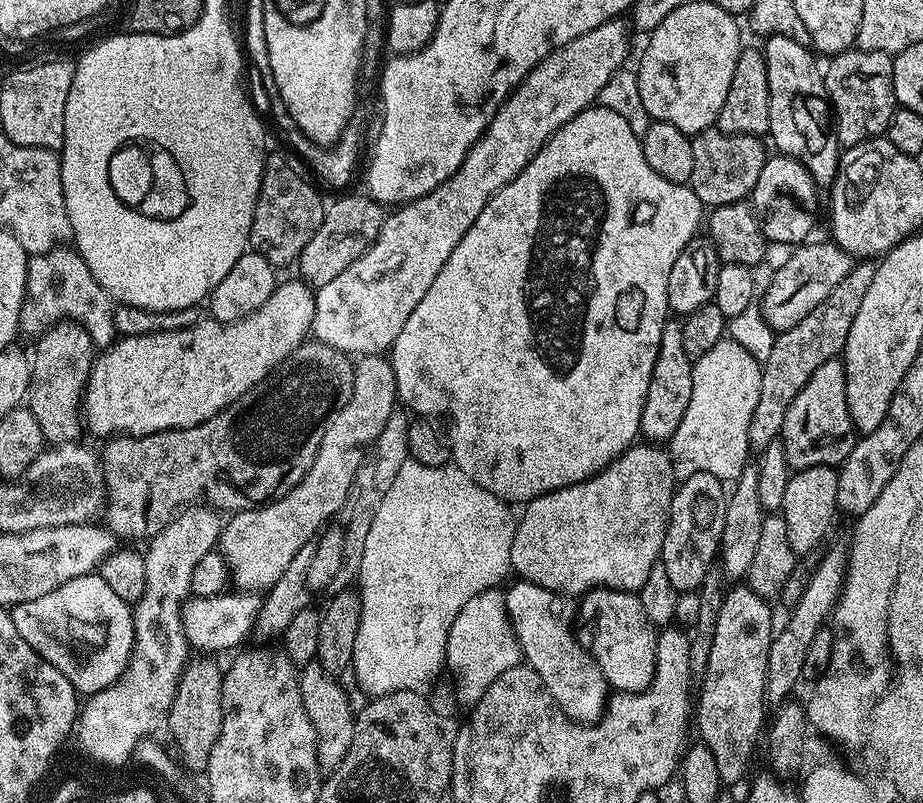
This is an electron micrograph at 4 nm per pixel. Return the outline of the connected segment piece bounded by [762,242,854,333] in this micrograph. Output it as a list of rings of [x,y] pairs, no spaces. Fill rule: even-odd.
[[[805,242],[796,247],[794,254],[784,263],[782,268],[774,274],[770,288],[762,297],[762,307],[769,326],[777,333],[790,330],[790,326],[798,326],[818,302],[826,302],[826,298],[834,291],[834,286],[850,274],[854,257],[846,250],[842,250],[834,242],[828,244],[812,244]]]

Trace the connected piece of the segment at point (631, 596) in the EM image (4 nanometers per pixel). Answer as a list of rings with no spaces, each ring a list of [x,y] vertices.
[[[593,588],[579,601],[579,619],[592,623],[590,651],[608,680],[609,689],[616,692],[645,692],[651,685],[656,669],[657,629],[646,618],[636,592],[621,592],[619,588]]]

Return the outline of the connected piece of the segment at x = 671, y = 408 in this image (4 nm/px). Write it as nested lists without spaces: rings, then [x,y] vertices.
[[[670,318],[662,330],[662,342],[658,346],[658,358],[654,362],[654,374],[650,374],[650,390],[642,406],[640,436],[648,442],[668,442],[685,417],[690,403],[690,394],[694,387],[690,354],[686,354],[686,345],[682,340],[684,325],[679,319]]]

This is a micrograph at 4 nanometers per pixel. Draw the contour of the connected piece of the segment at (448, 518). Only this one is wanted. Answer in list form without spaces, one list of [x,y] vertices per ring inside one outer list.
[[[409,459],[398,470],[398,478],[394,480],[394,486],[386,490],[382,500],[382,506],[378,506],[378,514],[374,514],[374,523],[370,526],[370,534],[366,534],[366,550],[362,550],[362,566],[358,577],[358,591],[360,594],[360,625],[358,626],[358,638],[354,640],[354,658],[351,671],[356,672],[356,680],[364,692],[369,692],[369,697],[385,696],[398,690],[423,689],[423,684],[428,684],[440,671],[446,668],[445,656],[447,654],[447,634],[450,626],[462,608],[470,598],[483,591],[497,587],[504,575],[509,575],[512,559],[512,534],[514,531],[514,512],[505,501],[500,500],[490,490],[478,486],[474,478],[470,478],[455,463],[449,462],[442,466],[422,466],[422,462]]]

